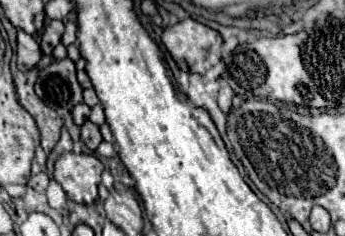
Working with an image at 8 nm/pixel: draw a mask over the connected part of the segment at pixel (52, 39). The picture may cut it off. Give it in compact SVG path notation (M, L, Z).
M47 21L45 33L43 33L43 41L41 41L43 53L51 53L51 51L61 43L63 31L65 31L63 21Z

